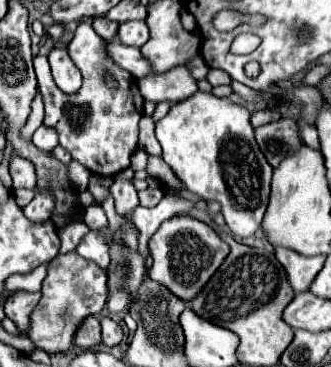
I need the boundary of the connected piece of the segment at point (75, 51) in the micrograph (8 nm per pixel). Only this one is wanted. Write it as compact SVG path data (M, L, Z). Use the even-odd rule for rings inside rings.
M89 17L81 20L67 47L71 59L83 77L82 86L77 93L61 94L57 86L53 86L53 78L49 76L49 62L45 56L35 56L33 64L39 90L45 102L45 126L57 130L59 144L73 156L73 160L81 162L91 174L107 178L129 168L129 158L137 148L139 120L143 116L143 98L139 94L135 78L129 72L113 66L113 62L105 58L105 50L101 50L105 42L93 30L92 21ZM107 66L111 66L111 76L117 80L115 88L109 88L103 80Z

